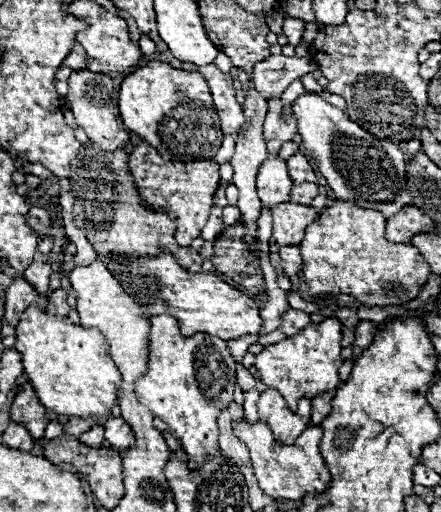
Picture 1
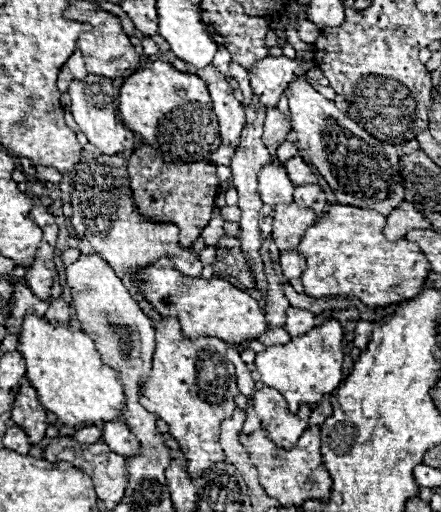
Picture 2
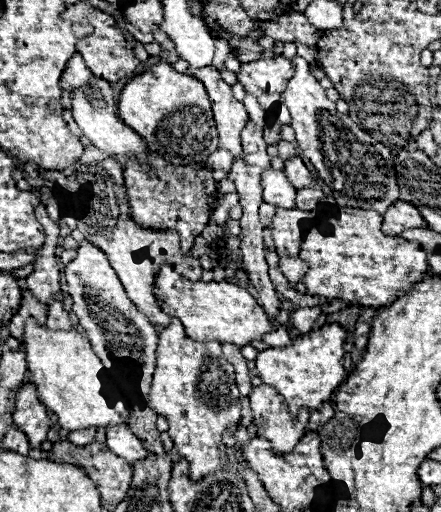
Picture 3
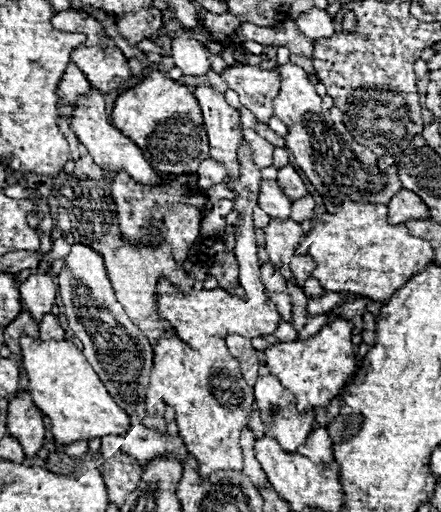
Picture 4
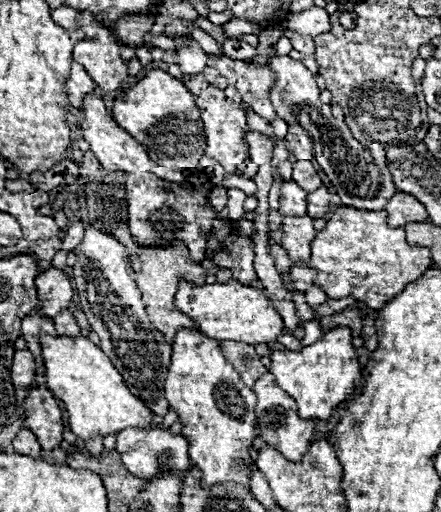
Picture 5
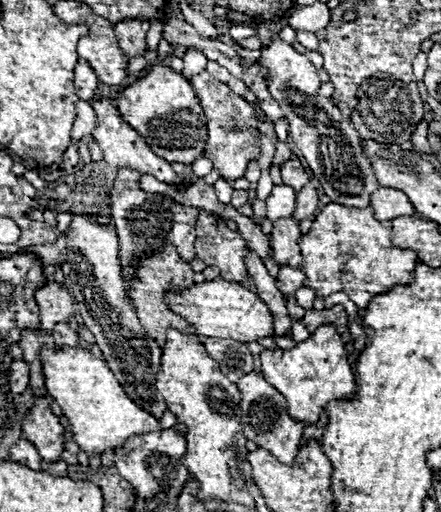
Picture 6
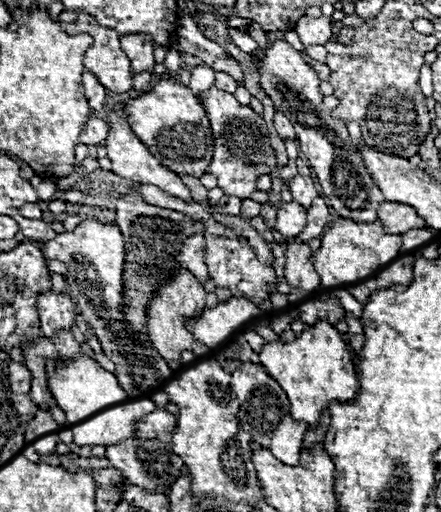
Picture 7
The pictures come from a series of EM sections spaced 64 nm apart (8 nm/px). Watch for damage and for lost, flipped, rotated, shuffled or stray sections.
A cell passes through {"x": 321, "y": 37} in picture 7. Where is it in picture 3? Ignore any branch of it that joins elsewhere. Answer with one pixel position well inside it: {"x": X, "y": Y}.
{"x": 325, "y": 15}

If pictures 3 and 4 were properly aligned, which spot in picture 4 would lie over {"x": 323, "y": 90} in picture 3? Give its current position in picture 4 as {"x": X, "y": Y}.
{"x": 316, "y": 97}

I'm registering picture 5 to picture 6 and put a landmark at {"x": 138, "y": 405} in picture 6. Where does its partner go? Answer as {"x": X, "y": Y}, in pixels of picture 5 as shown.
{"x": 142, "y": 398}

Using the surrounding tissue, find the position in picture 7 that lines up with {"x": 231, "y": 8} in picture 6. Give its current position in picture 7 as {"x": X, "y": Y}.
{"x": 238, "y": 19}

